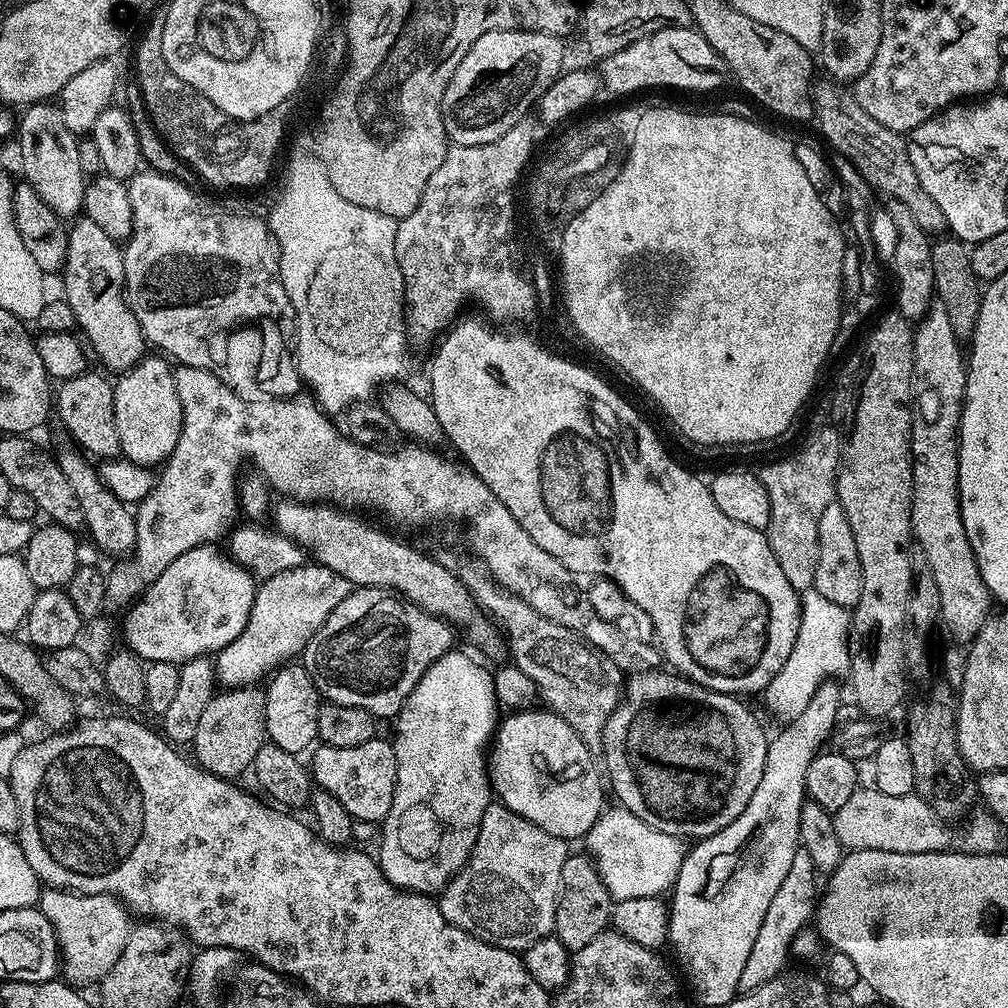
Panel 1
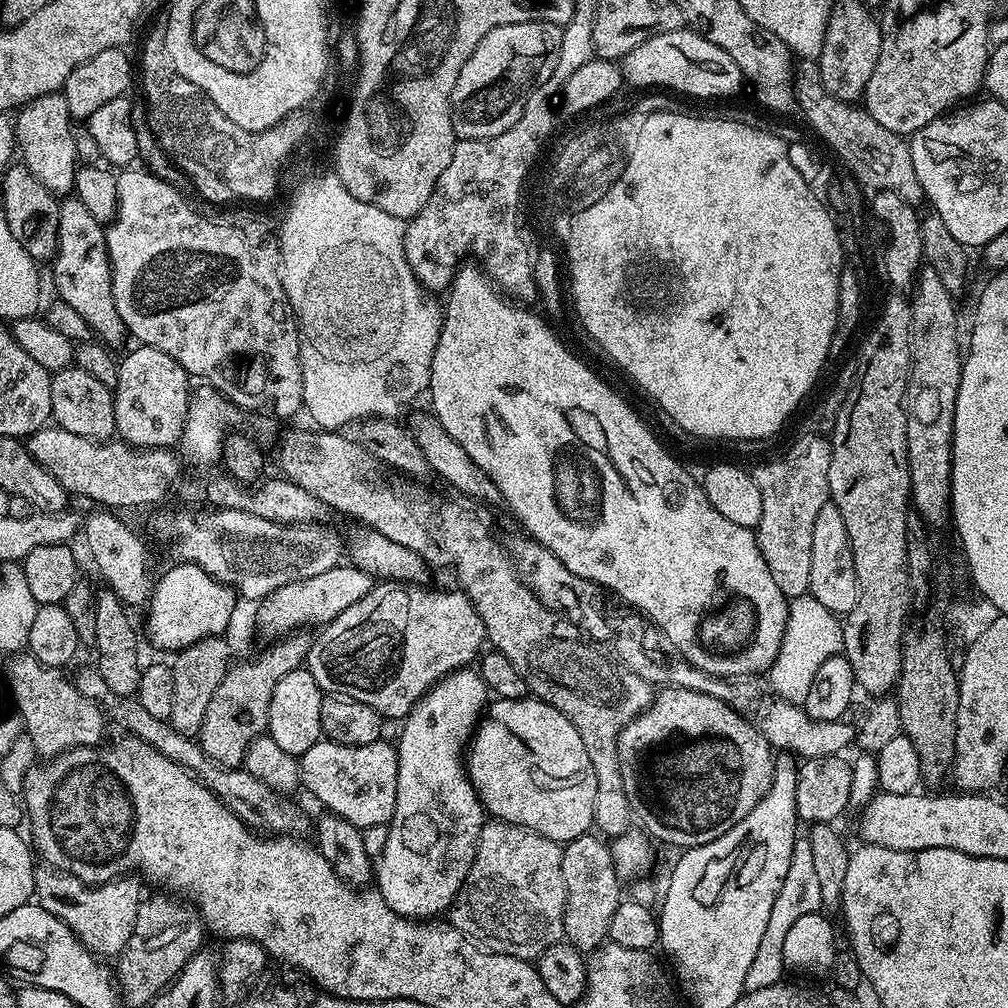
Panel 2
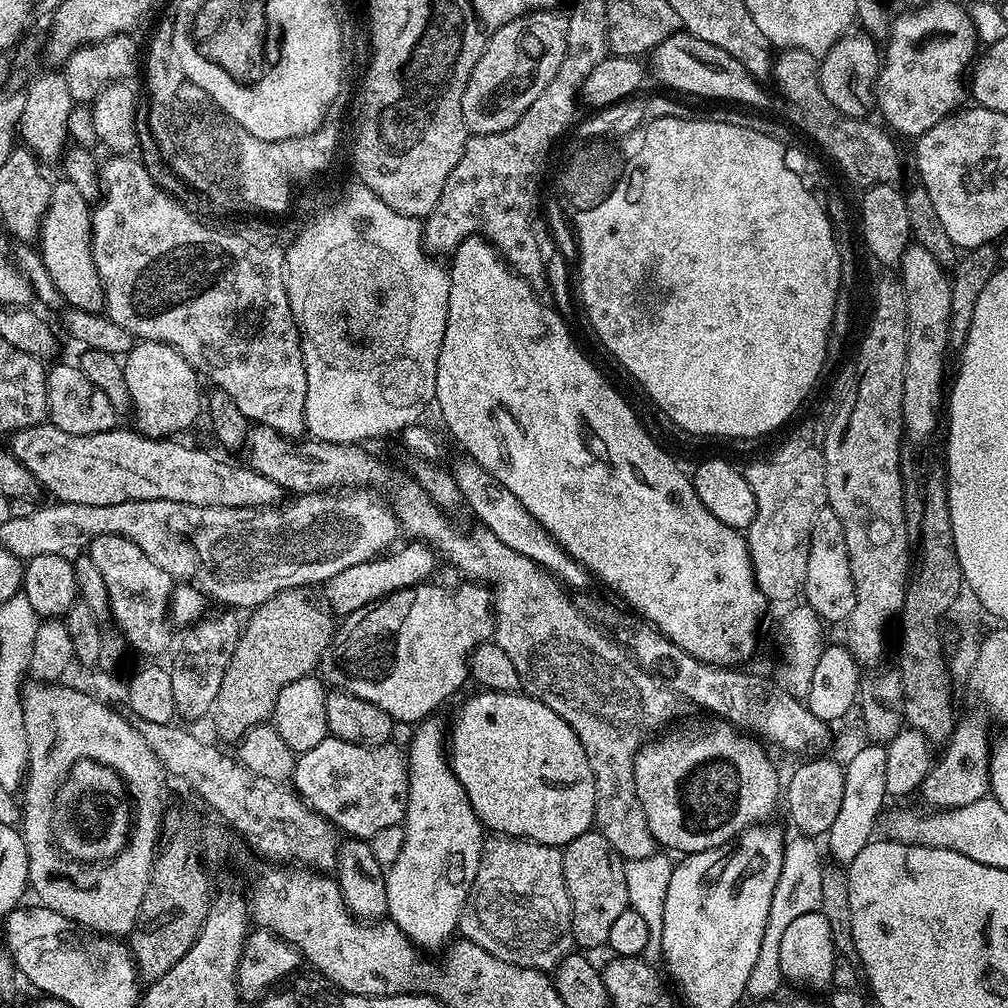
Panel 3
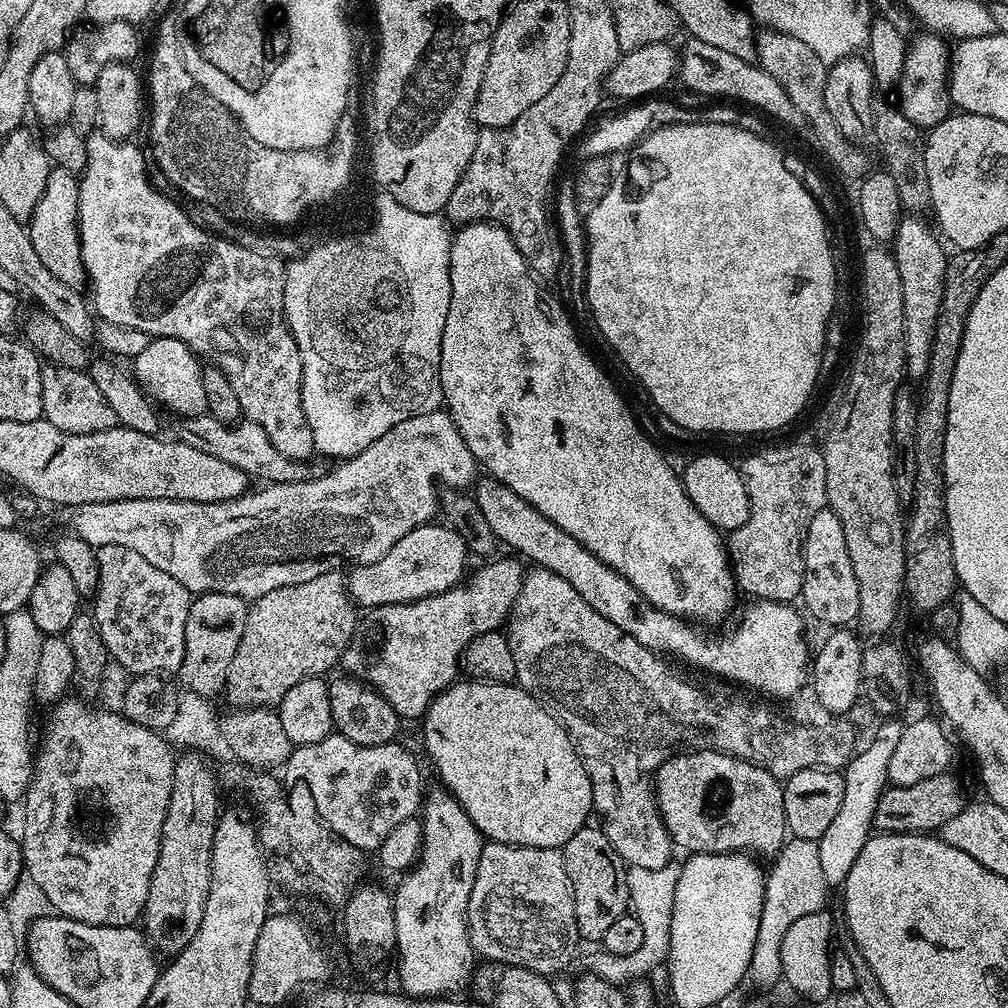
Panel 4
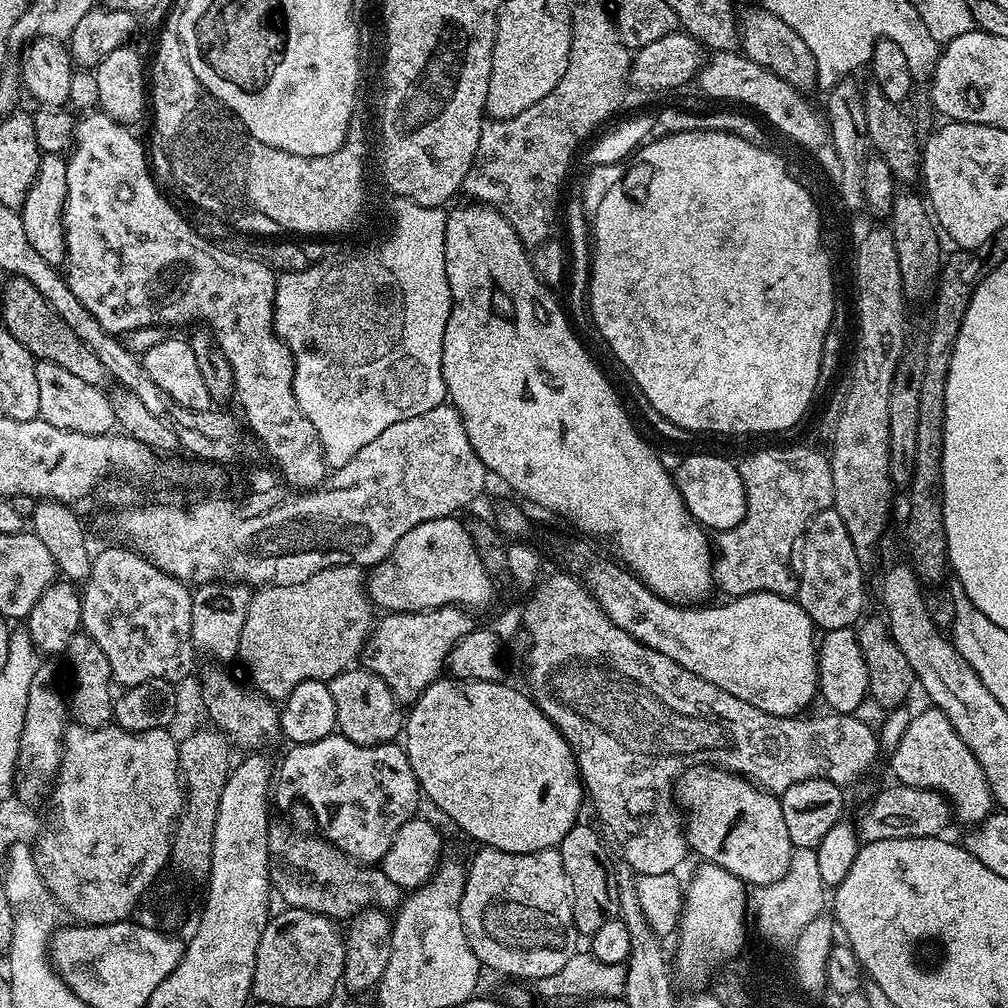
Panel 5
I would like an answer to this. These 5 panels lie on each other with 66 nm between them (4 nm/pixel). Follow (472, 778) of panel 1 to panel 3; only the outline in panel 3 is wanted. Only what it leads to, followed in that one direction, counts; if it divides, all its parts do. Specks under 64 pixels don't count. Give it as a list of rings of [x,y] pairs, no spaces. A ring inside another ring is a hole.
[[[436,718],[421,720],[415,725],[412,742],[407,745],[408,762],[408,808],[404,811],[402,827],[404,841],[397,860],[386,868],[386,902],[388,916],[408,935],[408,939],[417,949],[443,949],[457,935],[460,927],[460,914],[472,889],[474,878],[478,874],[480,859],[484,853],[486,829],[478,814],[462,790],[462,782],[452,773],[449,753],[446,751],[446,728]]]

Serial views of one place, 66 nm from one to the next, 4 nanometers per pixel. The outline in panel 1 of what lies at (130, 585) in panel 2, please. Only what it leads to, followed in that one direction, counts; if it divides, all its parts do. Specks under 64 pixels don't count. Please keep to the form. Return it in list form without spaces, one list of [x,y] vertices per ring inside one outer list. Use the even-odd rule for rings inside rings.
[[[68,452],[64,457],[59,457],[58,463],[62,474],[66,474],[66,482],[70,482],[70,486],[82,506],[84,528],[87,531],[92,531],[93,542],[106,555],[122,555],[120,557],[123,557],[125,554],[131,553],[132,547],[136,545],[136,517],[133,509],[129,505],[123,504],[106,487],[104,481],[100,479],[99,471],[94,467],[93,461],[83,455],[80,456],[75,456],[74,453]]]

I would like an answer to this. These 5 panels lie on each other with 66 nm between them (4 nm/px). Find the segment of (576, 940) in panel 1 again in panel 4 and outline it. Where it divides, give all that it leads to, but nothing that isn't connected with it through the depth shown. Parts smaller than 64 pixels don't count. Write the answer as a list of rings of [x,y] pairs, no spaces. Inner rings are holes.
[[[586,826],[570,838],[563,846],[564,865],[566,874],[572,883],[572,897],[574,898],[574,918],[580,931],[581,941],[603,941],[606,929],[617,918],[622,918],[628,911],[630,897],[626,886],[628,868],[624,860],[610,846],[610,838],[606,838],[603,827]]]

